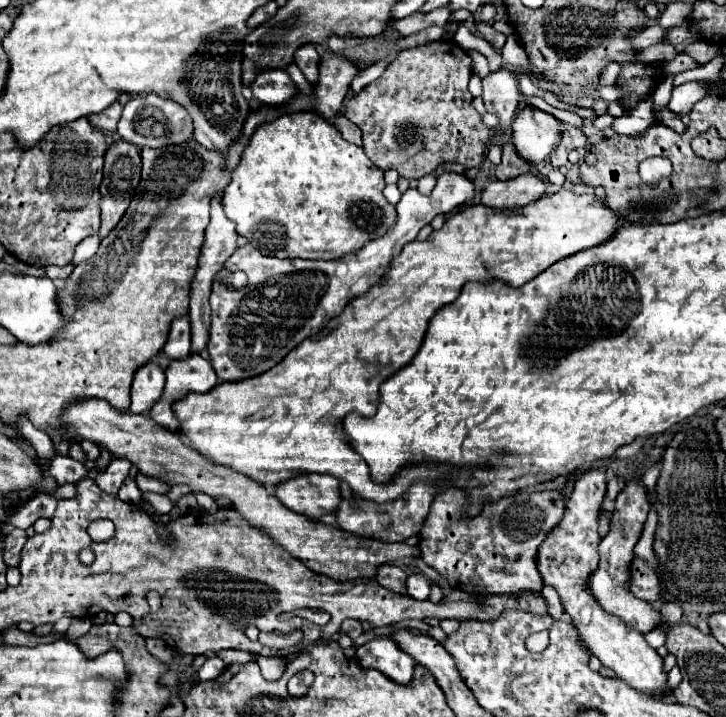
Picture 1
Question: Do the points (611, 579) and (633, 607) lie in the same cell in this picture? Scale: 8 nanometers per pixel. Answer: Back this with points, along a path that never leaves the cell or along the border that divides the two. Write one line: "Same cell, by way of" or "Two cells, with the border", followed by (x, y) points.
Same cell, by way of (616, 599)

